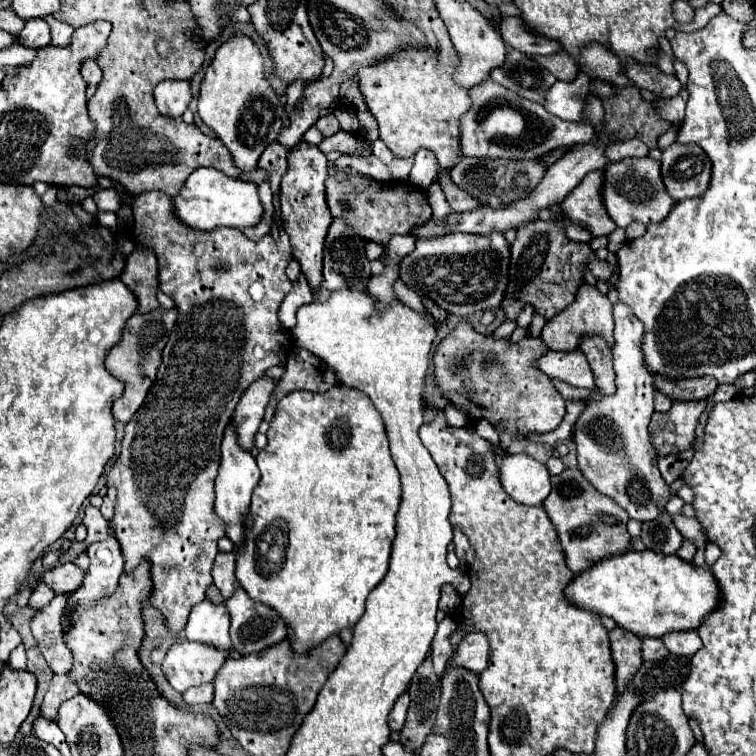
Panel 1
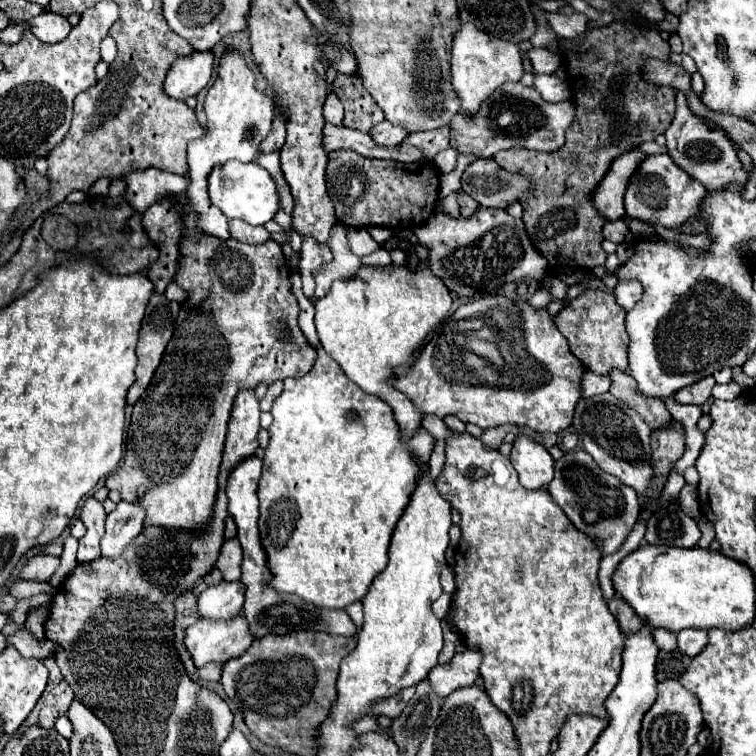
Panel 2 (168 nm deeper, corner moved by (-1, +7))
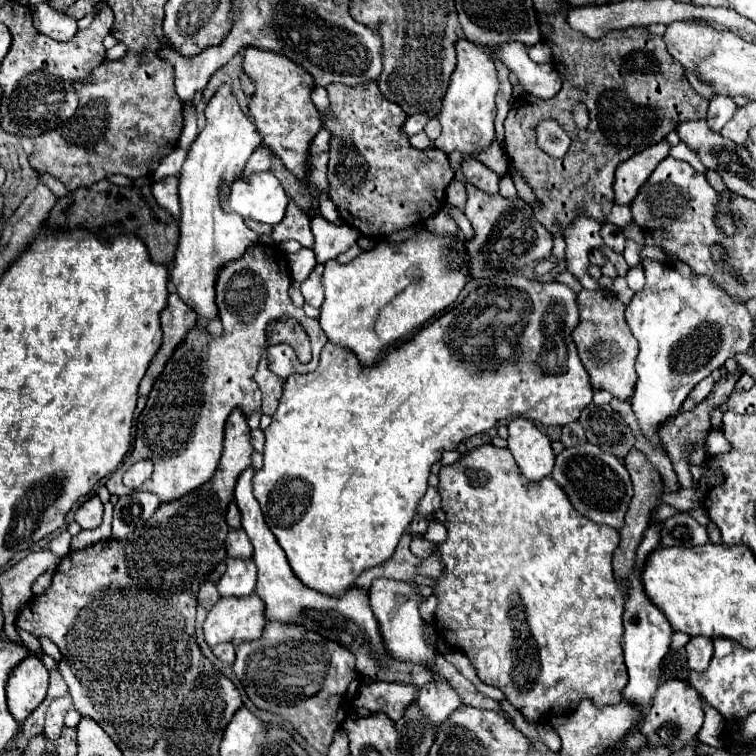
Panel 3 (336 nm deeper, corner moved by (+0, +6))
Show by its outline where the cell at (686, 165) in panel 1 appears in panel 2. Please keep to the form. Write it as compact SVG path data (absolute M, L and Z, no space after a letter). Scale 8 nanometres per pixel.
M677 92L677 112L675 112L675 118L673 118L671 126L667 128L665 136L667 136L669 156L673 158L673 162L677 166L681 166L691 178L695 178L703 186L707 186L709 190L719 190L719 188L725 188L727 184L739 184L743 188L747 184L749 174L747 174L745 166L741 164L737 150L735 150L733 142L727 138L725 130L723 128L711 130L703 118L695 116L689 110L683 92Z

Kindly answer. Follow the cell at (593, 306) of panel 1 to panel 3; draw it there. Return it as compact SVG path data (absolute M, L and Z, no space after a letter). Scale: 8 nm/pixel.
M582 289L576 295L576 303L580 311L580 323L572 331L572 339L578 347L580 361L590 375L592 387L606 389L616 399L628 401L634 393L634 383L636 383L634 359L638 355L638 341L634 339L634 335L626 325L624 303L618 301L616 295L604 289L596 289L596 291Z

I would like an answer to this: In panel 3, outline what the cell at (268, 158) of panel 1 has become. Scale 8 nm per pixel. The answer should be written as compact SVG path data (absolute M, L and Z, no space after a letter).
M294 201L288 203L284 219L272 227L272 241L276 247L288 239L296 239L302 247L312 247L314 243L314 237L310 231L310 219L304 211L298 209Z

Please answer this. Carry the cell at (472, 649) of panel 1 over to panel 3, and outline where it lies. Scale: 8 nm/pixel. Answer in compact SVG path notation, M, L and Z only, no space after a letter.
M436 675L436 681L420 689L418 705L434 725L440 725L456 707L460 707L460 695L448 679Z

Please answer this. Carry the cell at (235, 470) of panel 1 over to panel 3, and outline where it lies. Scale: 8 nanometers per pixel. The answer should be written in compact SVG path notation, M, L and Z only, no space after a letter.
M248 467L240 473L234 499L238 503L238 509L242 513L242 529L246 531L248 539L254 545L254 563L258 569L258 583L256 583L256 595L264 601L264 615L268 621L280 621L280 623L294 623L312 629L314 633L336 641L344 649L356 655L356 667L362 675L378 677L382 681L396 681L396 683L406 683L414 687L422 687L434 679L430 669L422 669L416 665L406 665L406 663L396 663L388 657L384 651L376 619L372 615L372 609L368 607L368 591L360 589L350 589L346 597L322 597L322 593L314 593L312 589L306 589L294 573L290 573L290 565L286 565L286 555L274 541L274 535L264 523L262 509L252 493L252 477L254 469Z

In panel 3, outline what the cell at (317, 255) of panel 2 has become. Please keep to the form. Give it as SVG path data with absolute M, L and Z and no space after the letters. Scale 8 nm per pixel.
M322 217L312 219L314 233L314 253L318 263L326 263L328 259L336 259L340 253L348 251L358 239L358 229L350 225L332 225Z

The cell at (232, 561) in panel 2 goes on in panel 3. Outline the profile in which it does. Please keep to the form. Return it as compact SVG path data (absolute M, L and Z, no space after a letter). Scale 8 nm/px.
M230 529L226 537L226 557L232 557L232 559L250 559L252 557L252 545L246 533L242 533L242 529Z

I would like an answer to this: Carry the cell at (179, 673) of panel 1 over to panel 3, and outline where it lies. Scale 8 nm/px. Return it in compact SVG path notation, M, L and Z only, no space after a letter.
M258 595L220 599L204 621L204 639L208 647L220 643L240 645L242 641L256 641L262 635L266 619L262 617L262 601Z

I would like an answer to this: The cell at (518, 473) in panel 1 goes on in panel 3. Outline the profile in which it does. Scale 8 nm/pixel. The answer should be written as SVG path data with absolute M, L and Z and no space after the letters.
M514 417L508 425L508 449L528 481L540 481L552 473L554 453L550 439L528 419Z

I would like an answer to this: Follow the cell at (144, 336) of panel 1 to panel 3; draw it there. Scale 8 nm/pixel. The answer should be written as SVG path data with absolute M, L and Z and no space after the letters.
M170 293L168 295L168 305L166 309L160 313L160 327L162 327L162 345L158 349L158 353L154 355L154 359L148 365L148 371L144 375L144 379L140 381L140 389L138 395L146 397L156 381L156 377L162 373L166 361L170 359L170 353L176 349L176 345L184 339L184 335L188 333L188 329L196 323L196 313L194 309L190 309L180 297L178 293Z

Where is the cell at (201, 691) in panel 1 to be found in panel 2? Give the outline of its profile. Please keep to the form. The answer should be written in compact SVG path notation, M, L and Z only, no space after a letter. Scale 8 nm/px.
M205 664L205 666L199 670L199 676L201 676L201 680L205 680L205 682L219 680L219 678L221 678L221 668L223 668L223 664Z

